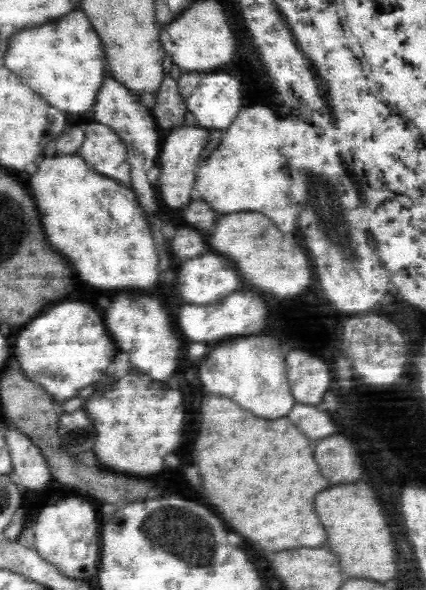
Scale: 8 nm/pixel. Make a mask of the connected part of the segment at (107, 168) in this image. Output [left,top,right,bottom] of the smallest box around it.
[78,120,131,185]

